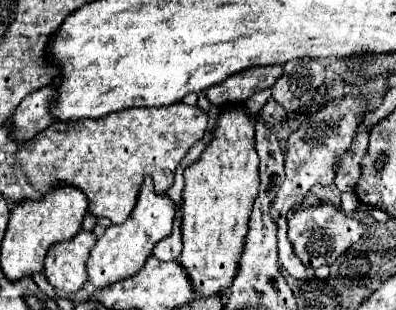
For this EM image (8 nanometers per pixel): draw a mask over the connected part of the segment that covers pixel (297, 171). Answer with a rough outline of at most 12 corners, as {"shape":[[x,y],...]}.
{"shape":[[360,98],[332,100],[288,140],[286,180],[270,206],[278,258],[312,278],[292,254],[286,212],[314,184],[328,186],[352,144]]}

